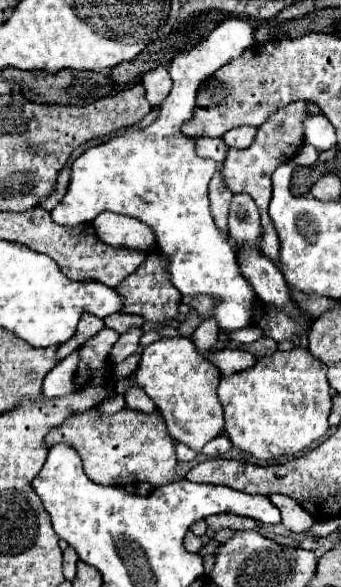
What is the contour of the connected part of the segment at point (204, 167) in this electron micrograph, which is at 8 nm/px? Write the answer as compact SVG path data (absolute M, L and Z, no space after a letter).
M231 18L219 24L203 42L195 48L179 52L169 66L169 74L173 78L173 90L163 100L158 118L147 128L129 130L109 142L87 148L75 162L71 172L71 182L65 198L53 208L51 216L61 226L75 226L81 222L93 222L103 212L115 212L123 216L131 216L147 224L155 234L155 248L161 256L167 258L165 270L169 274L171 284L181 292L181 296L211 296L215 298L215 308L211 318L215 316L219 328L223 332L235 332L251 326L253 312L258 296L253 287L245 280L239 270L237 254L229 241L211 220L208 186L215 174L215 162L209 158L199 158L193 154L193 140L187 140L180 131L181 125L193 115L193 104L197 88L203 80L207 80L215 70L227 64L231 58L237 58L253 44L253 28L243 20Z

